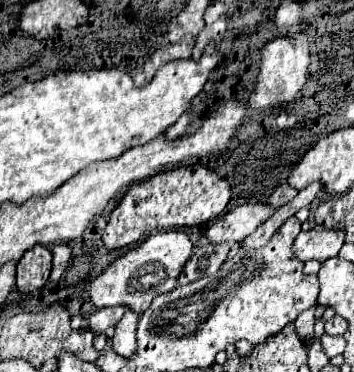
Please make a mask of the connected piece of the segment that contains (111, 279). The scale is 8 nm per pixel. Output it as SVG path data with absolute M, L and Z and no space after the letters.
M180 229L152 233L136 249L128 251L124 257L116 259L112 265L108 265L92 281L92 285L88 289L88 297L94 303L94 307L98 307L98 309L126 305L136 313L144 313L156 295L162 295L162 293L174 289L176 279L182 273L182 267L190 253L192 253L192 241L190 241L188 233L184 233Z

